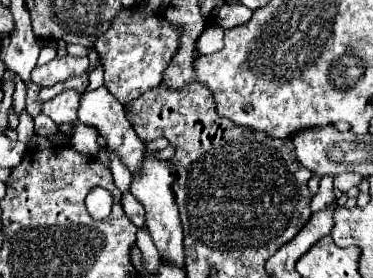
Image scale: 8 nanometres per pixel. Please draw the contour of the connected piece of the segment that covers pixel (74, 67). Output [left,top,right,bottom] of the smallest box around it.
[32,57,88,87]

